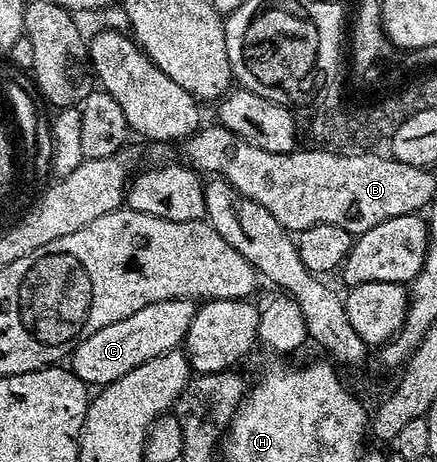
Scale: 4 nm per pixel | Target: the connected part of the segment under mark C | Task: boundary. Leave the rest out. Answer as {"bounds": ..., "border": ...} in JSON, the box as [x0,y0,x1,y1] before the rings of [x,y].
{"bounds":[70,299,196,386],"border":[[[165,299],[145,306],[85,339],[70,356],[70,369],[89,386],[104,386],[117,381],[143,362],[178,347],[190,329],[196,309],[196,303],[190,299]]]}

